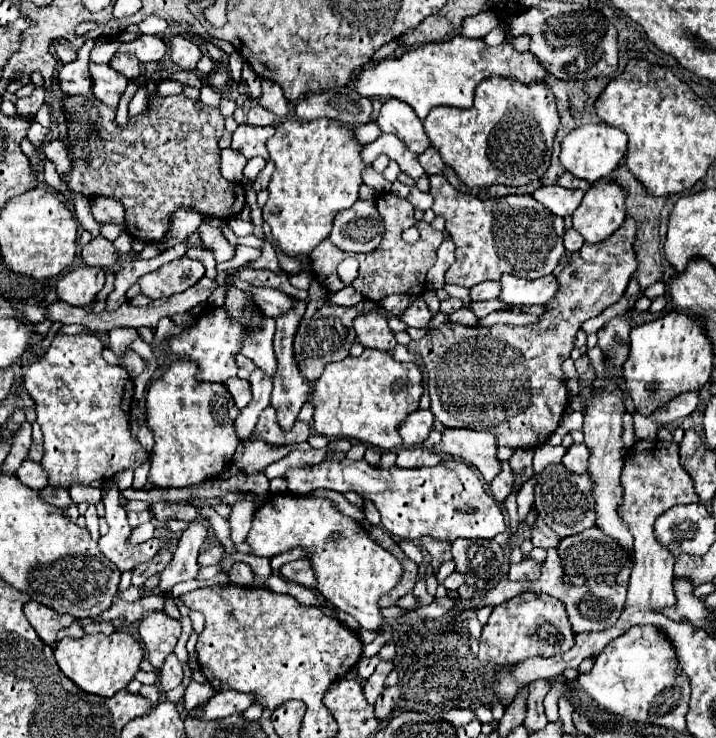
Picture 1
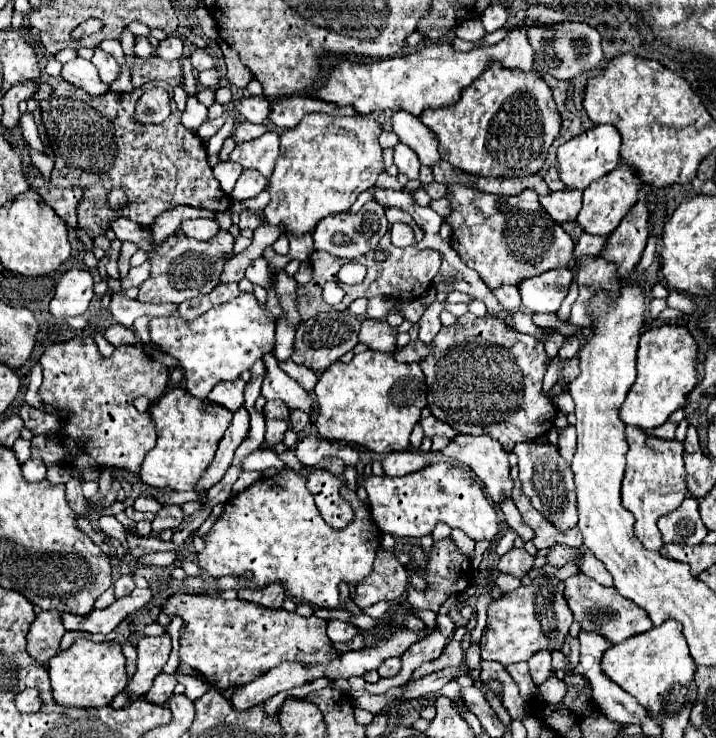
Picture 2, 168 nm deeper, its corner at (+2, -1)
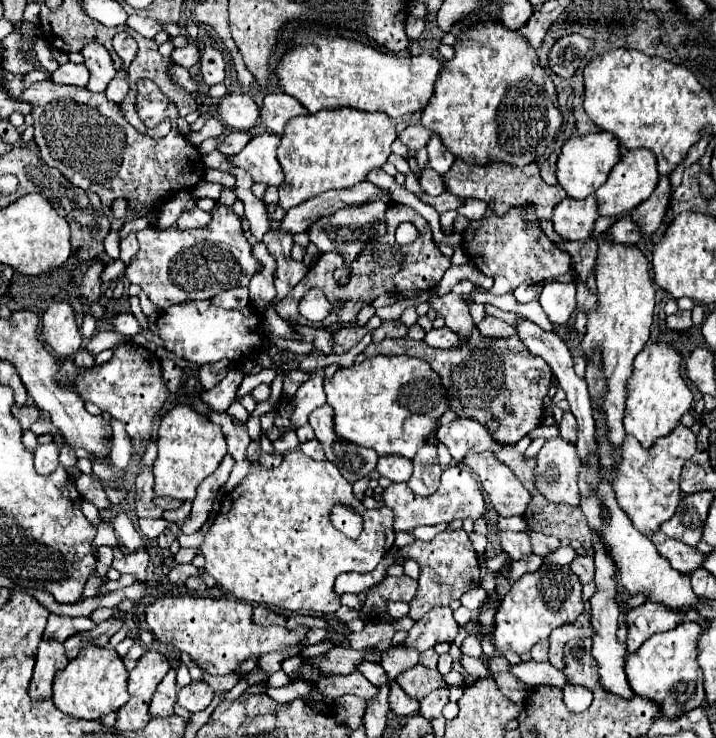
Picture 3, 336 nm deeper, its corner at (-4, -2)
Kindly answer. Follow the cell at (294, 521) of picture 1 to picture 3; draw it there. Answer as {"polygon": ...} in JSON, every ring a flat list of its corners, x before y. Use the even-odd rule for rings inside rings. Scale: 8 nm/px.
{"polygon":[[289,451,277,469,251,467,245,483,237,485,221,505,221,511,209,527,201,553,205,557,205,571,231,591,237,599,253,605,275,605,287,611,321,611,335,613,341,607,341,597,335,593,335,577,345,571,367,573,373,571,383,555,393,547,393,511,389,507,365,509,353,495,351,483,339,473,331,461,313,461,301,451],[335,503,357,507,363,515,363,531,359,539,347,539,329,523,329,511]]}

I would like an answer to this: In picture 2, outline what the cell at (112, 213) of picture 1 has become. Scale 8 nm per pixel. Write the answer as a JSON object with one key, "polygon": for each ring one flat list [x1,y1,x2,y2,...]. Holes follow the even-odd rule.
{"polygon":[[119,218,111,224,111,230,117,234,121,242,133,242,147,252,147,260,151,262,151,274,139,288,139,302,149,304,181,304,199,294,209,294,215,286,219,286,219,278,227,258,233,256,233,240,229,230,219,230,211,242,199,242,195,238,187,238,183,232,169,236,161,244,151,242,151,228,143,228,127,218]]}

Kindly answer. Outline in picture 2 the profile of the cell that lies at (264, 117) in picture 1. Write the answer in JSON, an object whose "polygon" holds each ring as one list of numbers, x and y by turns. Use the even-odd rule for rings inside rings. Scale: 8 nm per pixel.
{"polygon":[[243,120,243,122,239,122,239,126,235,128,235,132,233,132,231,138,239,144,239,142,247,142,247,140,259,138,265,132,267,132,267,128,263,124,251,124,251,122]]}

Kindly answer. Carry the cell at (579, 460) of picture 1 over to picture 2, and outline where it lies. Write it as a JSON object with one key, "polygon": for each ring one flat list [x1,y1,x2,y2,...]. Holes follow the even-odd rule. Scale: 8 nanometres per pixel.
{"polygon":[[569,424,567,428,563,428,561,432,559,432,559,452,561,452,561,456,567,460,567,462,571,462,571,458,573,458,573,454,575,454,575,428]]}

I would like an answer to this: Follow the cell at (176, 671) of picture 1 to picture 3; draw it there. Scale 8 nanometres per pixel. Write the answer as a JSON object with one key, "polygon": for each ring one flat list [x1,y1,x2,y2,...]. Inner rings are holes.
{"polygon":[[171,669,165,679,159,683,157,691,153,693,153,699,149,703,149,713,151,715,161,715,161,717,167,717,167,715,173,715,173,705,177,701,177,681,175,681,175,671]]}

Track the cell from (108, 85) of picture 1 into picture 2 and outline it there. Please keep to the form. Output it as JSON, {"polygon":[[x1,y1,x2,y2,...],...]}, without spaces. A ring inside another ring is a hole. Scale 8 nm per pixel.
{"polygon":[[75,58,75,60,67,62,67,64,61,68,61,78,67,80,67,82,71,82,71,84,77,86,77,88,83,88,83,90,89,92,91,96,109,92,109,86,105,86,105,84,99,80,95,66,93,66,89,60,83,60,83,58]]}

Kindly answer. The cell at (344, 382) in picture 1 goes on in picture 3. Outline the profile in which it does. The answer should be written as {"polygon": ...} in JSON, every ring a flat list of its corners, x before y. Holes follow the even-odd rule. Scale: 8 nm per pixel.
{"polygon":[[369,357,363,363,339,369,331,379,325,379,327,403,335,409,335,433,359,447,375,449,379,455,403,455,413,459,423,447,425,437,433,431,435,421,447,411,445,389,439,375,423,359,413,357]]}

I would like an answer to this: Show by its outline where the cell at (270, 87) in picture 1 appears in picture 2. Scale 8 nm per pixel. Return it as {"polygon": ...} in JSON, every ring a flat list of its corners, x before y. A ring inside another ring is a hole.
{"polygon":[[247,96,247,98,239,98,233,104,235,112,241,114,245,120,253,122,253,124,261,124,267,120,269,116,269,102,265,96]]}

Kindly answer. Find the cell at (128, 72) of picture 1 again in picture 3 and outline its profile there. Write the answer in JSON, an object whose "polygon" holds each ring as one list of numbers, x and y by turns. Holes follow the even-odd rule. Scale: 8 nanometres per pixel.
{"polygon":[[89,43,83,47,81,55,85,57,85,65,91,71,91,79,87,83,87,89,89,91,105,91,109,81,117,73,109,51,99,43]]}

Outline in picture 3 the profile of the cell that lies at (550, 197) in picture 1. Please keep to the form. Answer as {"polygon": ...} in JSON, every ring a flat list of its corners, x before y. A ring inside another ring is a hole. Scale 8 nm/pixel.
{"polygon":[[589,195,587,199,571,199,565,197,561,203,557,203,557,207,553,209,553,225,555,231,569,239,587,239,593,231,593,223,597,219,597,205,595,205,595,195]]}

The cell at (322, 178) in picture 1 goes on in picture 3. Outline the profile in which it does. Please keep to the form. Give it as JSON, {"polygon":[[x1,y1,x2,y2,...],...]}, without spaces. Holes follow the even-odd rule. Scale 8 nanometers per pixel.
{"polygon":[[321,109,313,115,289,121,277,149,277,159,285,173,285,181,279,185,279,207,287,211,313,195,331,189,349,189,365,181,371,169,387,163,395,137,395,125,385,113]]}

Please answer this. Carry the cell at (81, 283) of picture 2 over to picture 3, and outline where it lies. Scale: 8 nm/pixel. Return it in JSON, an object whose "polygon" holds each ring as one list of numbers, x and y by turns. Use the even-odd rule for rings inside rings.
{"polygon":[[57,301,57,305,51,305,51,309,43,313,41,333,59,357,71,357,81,347,81,333,71,301]]}

